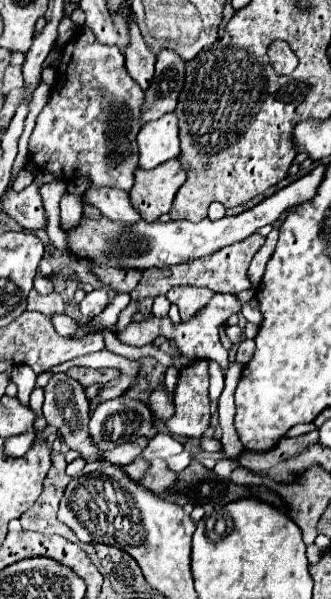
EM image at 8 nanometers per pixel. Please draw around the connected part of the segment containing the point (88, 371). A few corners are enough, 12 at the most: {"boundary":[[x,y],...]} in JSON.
{"boundary":[[69,368],[67,374],[83,388],[117,378],[113,368]]}

